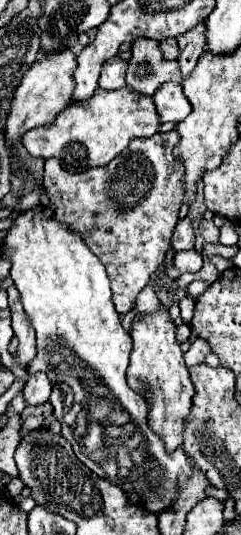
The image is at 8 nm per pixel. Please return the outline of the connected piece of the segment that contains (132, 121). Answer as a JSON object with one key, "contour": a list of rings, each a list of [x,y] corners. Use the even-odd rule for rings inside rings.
{"contour":[[[124,86],[120,90],[98,88],[94,96],[82,104],[70,102],[64,112],[48,126],[40,126],[22,136],[22,144],[34,158],[58,158],[68,172],[84,172],[88,168],[106,166],[118,156],[132,138],[154,136],[160,128],[160,116],[150,96],[138,94]]]}

